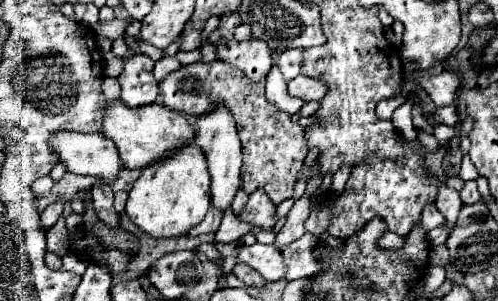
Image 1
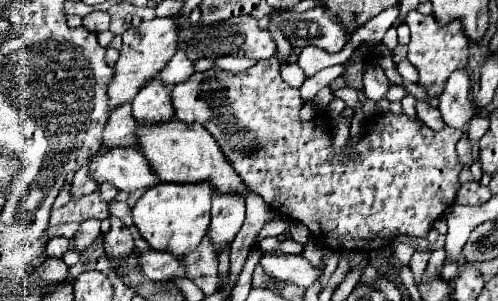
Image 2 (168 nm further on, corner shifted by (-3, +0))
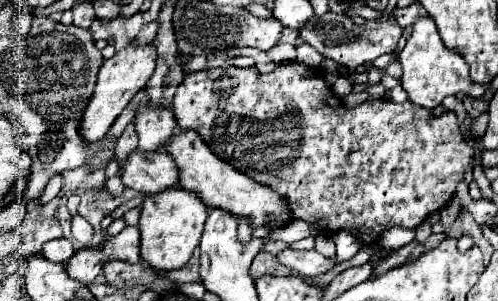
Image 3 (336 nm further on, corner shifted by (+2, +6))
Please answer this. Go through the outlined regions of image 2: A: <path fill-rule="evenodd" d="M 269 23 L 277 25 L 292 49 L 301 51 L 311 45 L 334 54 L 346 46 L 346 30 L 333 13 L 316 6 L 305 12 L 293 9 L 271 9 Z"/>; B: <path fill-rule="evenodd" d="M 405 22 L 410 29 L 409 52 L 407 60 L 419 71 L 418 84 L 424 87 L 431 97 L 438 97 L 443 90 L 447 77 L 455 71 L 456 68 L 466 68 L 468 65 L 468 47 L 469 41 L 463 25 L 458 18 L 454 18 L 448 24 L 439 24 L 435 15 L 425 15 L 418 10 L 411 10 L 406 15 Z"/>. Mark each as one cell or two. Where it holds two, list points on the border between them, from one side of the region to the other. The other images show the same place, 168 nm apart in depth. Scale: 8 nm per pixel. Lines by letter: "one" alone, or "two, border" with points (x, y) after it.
A: one
B: one

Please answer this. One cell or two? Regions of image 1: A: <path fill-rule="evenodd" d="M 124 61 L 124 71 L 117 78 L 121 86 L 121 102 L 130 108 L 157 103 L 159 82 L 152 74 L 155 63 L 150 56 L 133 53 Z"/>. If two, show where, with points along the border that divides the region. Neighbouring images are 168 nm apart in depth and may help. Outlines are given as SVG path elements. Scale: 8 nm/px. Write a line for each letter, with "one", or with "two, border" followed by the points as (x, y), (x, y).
A: one

